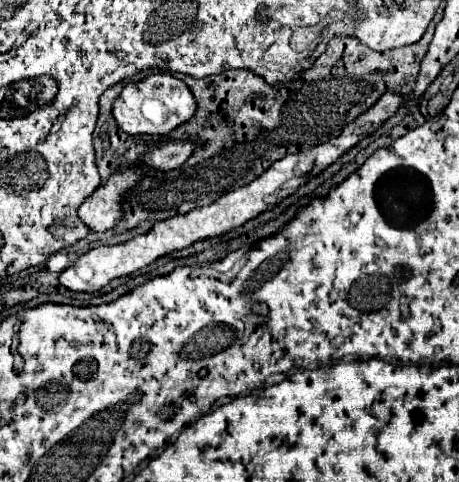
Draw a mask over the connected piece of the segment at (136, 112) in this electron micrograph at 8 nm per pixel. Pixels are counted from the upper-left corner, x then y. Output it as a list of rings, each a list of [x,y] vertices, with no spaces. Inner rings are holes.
[[[154,74],[140,82],[124,86],[120,98],[114,102],[112,114],[118,126],[128,134],[168,134],[196,112],[196,98],[188,86],[170,74]]]

